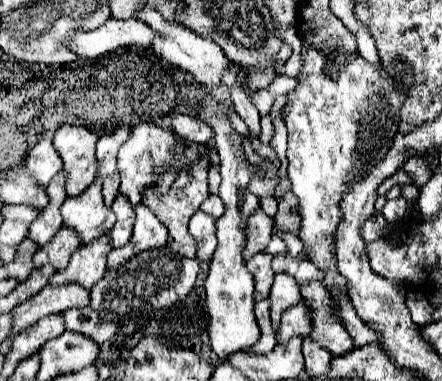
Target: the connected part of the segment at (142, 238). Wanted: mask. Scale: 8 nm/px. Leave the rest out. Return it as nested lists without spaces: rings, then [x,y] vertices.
[[[143,204],[135,206],[135,214],[137,214],[137,224],[133,228],[133,236],[123,248],[113,248],[109,252],[107,270],[119,268],[123,262],[127,262],[129,258],[137,256],[143,250],[161,248],[165,244],[167,228],[161,226],[159,218],[149,208],[145,208]]]

